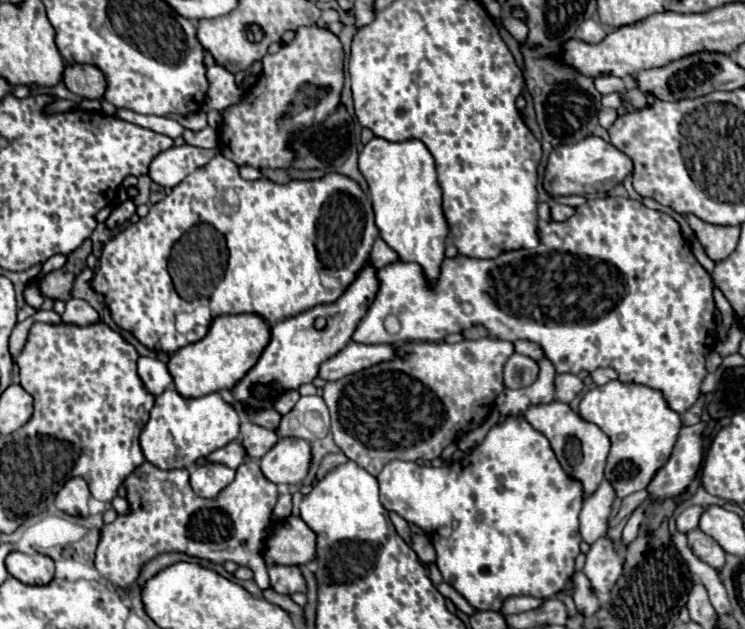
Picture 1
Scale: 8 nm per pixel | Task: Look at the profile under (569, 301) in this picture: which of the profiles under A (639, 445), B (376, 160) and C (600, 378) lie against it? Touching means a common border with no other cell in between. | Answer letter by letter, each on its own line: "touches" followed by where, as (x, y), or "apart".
A: touches (657, 390)
B: touches (423, 269)
C: touches (607, 367)

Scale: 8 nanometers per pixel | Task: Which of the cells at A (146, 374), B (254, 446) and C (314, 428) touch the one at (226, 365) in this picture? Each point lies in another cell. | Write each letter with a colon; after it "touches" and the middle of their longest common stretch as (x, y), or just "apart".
A: touches (170, 374)
B: apart
C: apart

